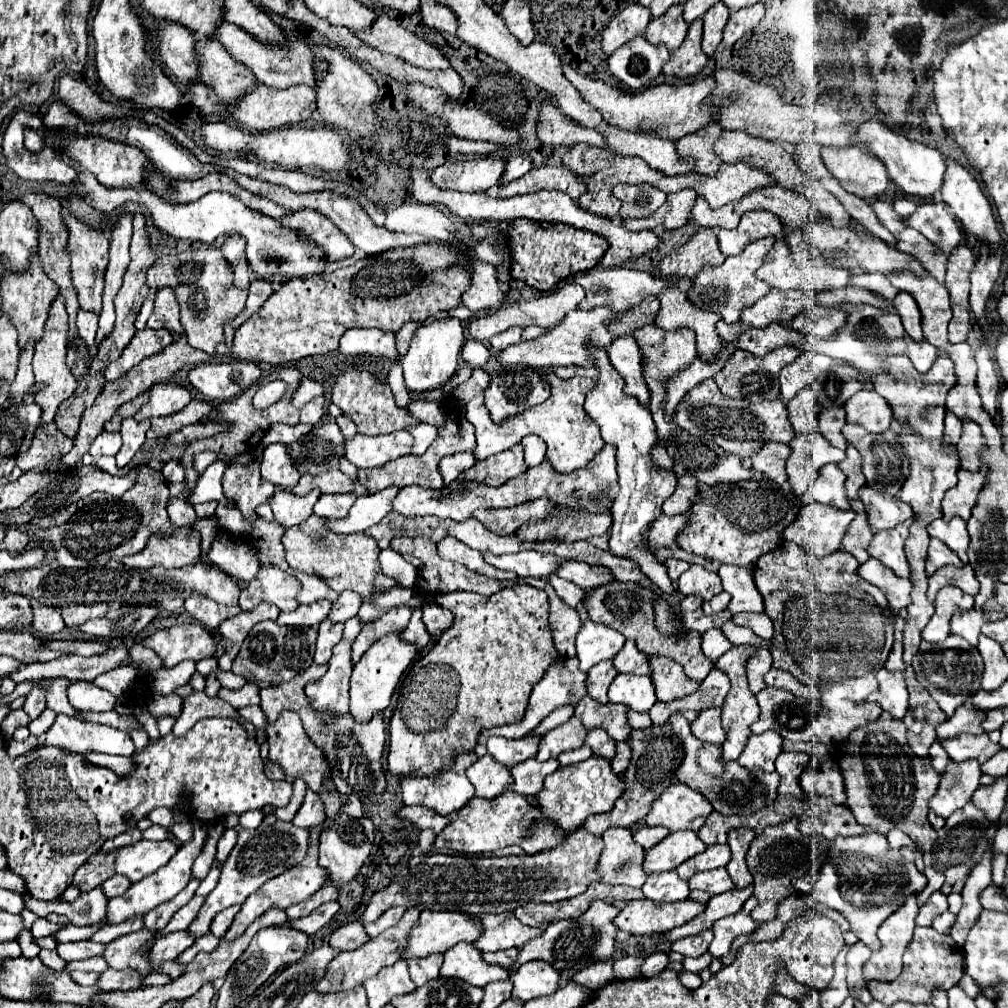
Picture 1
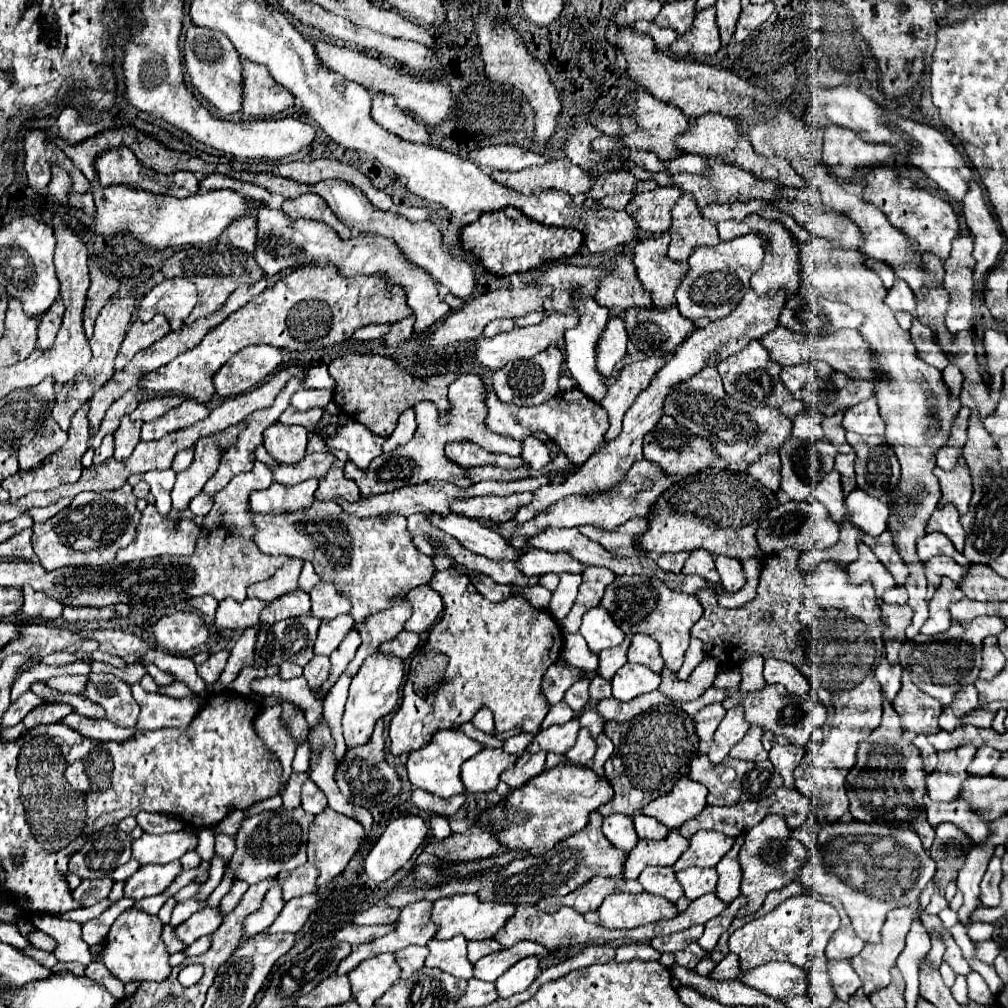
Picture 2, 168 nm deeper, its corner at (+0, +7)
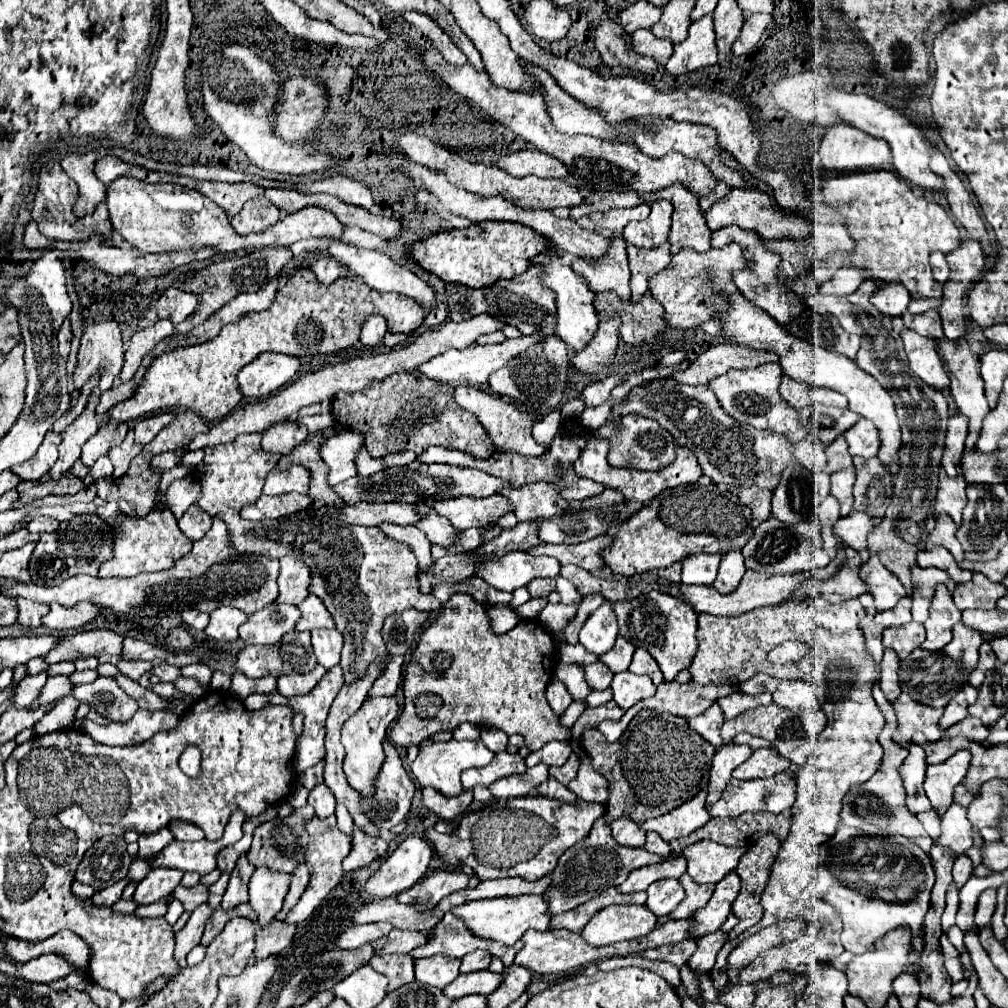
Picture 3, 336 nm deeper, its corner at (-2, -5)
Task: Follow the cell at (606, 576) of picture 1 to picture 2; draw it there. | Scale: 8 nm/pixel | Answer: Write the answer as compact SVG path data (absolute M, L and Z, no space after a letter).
M527 548L515 564L523 576L549 574L549 572L581 574L585 570L585 566L581 562L573 560L567 552L547 552L547 550L539 550L539 548Z

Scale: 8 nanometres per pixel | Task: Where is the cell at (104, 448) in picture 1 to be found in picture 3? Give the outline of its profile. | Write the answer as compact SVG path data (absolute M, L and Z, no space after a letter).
M101 456L101 458L95 462L95 466L91 468L91 472L83 478L83 482L85 482L85 486L91 486L95 480L99 480L99 478L103 478L103 476L109 476L109 474L113 474L113 464L111 464L109 456Z

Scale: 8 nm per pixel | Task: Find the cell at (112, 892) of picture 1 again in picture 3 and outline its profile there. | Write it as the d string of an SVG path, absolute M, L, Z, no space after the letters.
M133 858L133 864L131 864L129 872L127 872L127 880L133 882L133 884L137 884L137 882L141 882L149 872L151 872L151 866L149 866L147 860L143 860L143 858Z

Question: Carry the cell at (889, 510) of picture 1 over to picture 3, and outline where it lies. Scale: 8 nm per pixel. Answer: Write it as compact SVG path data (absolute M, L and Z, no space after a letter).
M851 512L849 516L843 516L837 520L835 534L851 548L855 548L861 560L867 562L867 558L871 556L867 548L867 536L873 530L873 526L875 526L875 520L871 520L871 516L867 516L865 512Z

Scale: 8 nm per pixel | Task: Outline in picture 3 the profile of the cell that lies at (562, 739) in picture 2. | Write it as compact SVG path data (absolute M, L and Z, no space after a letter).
M555 740L555 742L547 742L543 748L531 752L525 762L527 762L529 768L535 766L535 764L539 764L539 762L543 762L547 766L563 766L567 762L567 758L571 756L571 752L573 750L571 750L569 742Z

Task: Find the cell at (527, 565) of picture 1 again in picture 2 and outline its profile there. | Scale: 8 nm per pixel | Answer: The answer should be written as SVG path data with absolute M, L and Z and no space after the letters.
M449 512L447 516L433 514L429 516L429 522L441 532L453 536L467 550L477 552L481 556L489 556L493 560L513 560L515 562L517 556L521 554L521 552L509 552L505 538L501 534L485 528L483 524L467 518L465 514L457 514L457 512Z

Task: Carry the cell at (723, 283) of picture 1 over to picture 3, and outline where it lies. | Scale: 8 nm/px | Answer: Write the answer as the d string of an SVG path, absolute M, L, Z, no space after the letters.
M729 244L719 250L711 248L711 252L695 252L695 250L681 250L671 258L671 266L653 276L651 294L663 304L665 320L671 328L697 328L709 320L715 320L719 312L723 312L723 300L715 296L715 292L737 292L731 284L733 272L747 268L747 260L743 260L743 248L739 244Z

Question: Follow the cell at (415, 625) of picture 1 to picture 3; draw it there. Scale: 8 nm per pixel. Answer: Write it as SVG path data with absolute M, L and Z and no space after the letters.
M393 656L391 662L387 664L385 672L381 678L375 680L369 696L391 696L397 692L397 686L401 682L401 666L403 666L403 656Z

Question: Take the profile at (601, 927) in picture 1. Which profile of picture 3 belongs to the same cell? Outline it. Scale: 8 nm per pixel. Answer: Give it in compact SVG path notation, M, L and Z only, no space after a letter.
M479 970L473 974L459 974L443 992L449 998L463 998L469 994L483 994L489 996L495 992L495 988L503 982L503 972L491 972L491 970Z

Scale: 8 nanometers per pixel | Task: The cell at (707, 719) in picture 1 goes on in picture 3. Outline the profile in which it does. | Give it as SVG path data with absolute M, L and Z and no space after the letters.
M713 704L711 708L707 708L707 712L695 716L689 720L689 726L699 732L709 744L713 746L721 746L723 740L721 740L721 724L723 724L723 712L717 704Z

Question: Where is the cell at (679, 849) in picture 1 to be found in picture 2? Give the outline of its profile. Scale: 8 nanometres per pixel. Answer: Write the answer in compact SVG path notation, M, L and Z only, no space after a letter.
M671 830L665 840L639 840L639 844L629 852L621 876L625 880L635 880L645 866L673 866L687 846L689 840L675 830Z

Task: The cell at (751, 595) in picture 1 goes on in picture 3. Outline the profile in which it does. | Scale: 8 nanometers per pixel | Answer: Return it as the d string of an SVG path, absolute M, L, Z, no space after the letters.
M727 552L727 554L721 558L719 574L717 574L713 586L715 586L721 594L731 594L731 592L735 592L735 588L739 586L743 574L745 574L743 554L741 554L741 552Z

